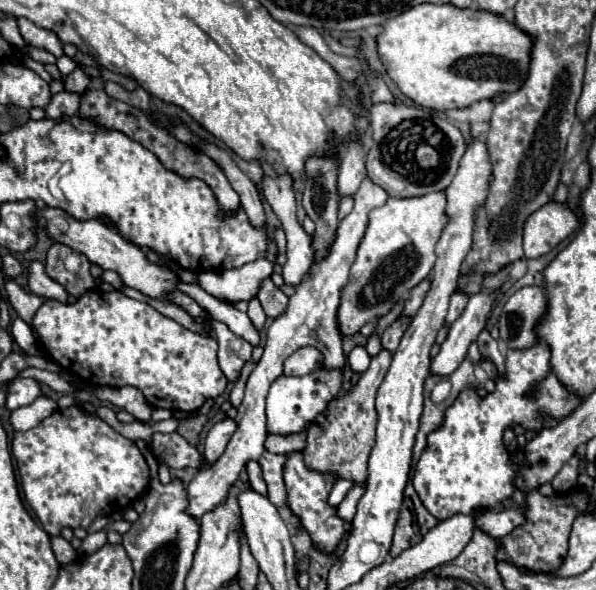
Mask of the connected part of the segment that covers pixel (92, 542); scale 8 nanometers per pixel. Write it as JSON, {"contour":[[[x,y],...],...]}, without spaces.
{"contour":[[[103,529],[103,531],[97,531],[97,533],[87,535],[87,537],[83,539],[81,551],[83,551],[83,553],[95,553],[95,551],[99,551],[99,549],[107,543],[107,535],[105,535],[105,533],[107,533],[107,531]]]}

